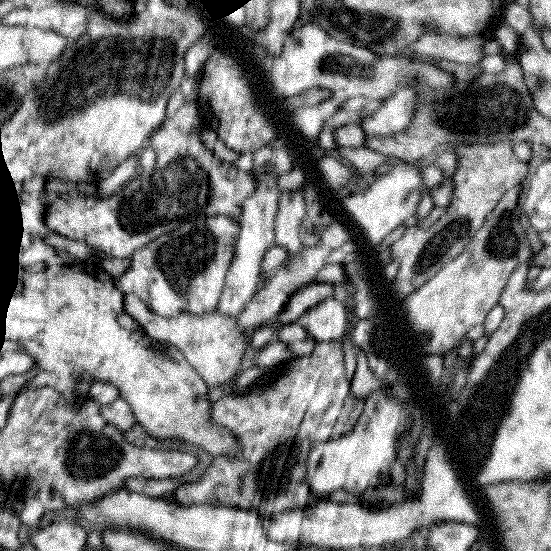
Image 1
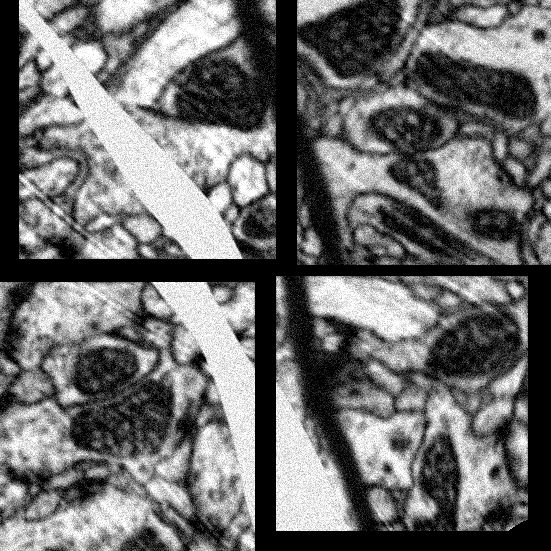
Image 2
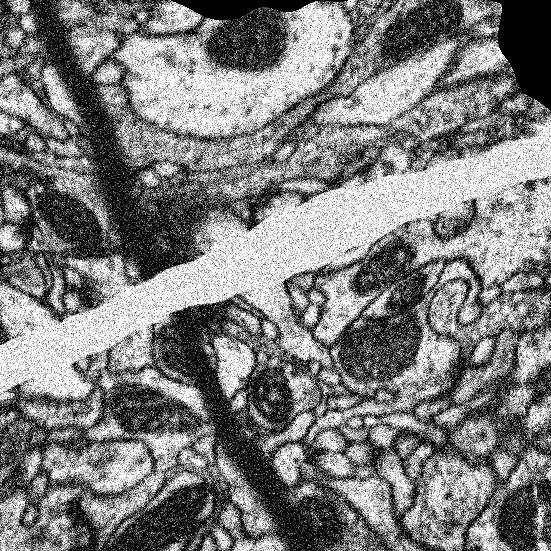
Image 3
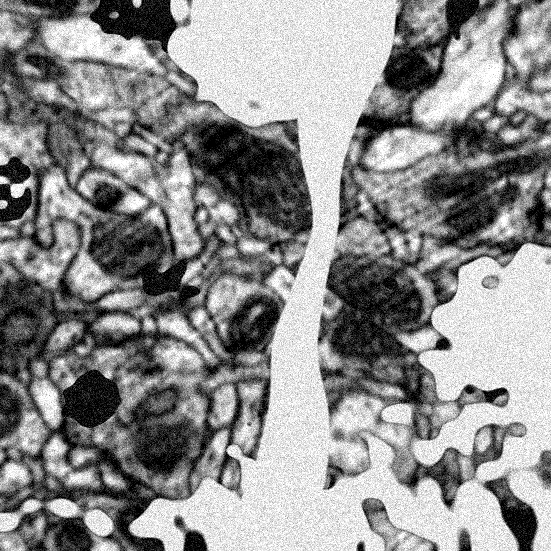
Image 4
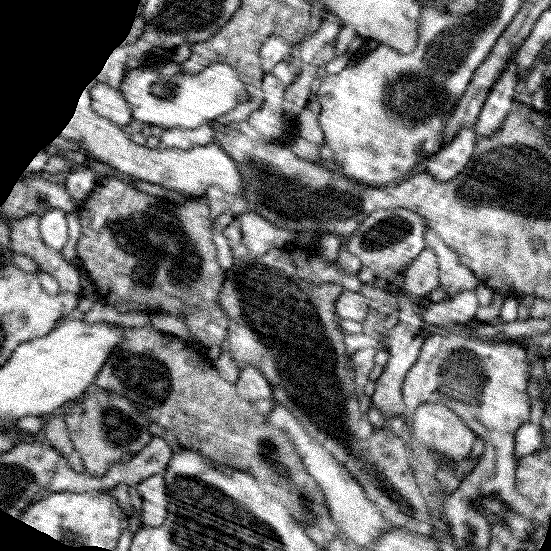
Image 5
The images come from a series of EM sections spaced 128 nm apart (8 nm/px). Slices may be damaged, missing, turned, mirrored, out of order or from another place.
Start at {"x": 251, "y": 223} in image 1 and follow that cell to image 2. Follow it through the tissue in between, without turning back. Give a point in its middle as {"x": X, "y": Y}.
{"x": 158, "y": 330}

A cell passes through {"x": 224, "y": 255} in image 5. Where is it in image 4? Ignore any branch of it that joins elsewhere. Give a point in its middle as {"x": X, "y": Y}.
{"x": 365, "y": 207}

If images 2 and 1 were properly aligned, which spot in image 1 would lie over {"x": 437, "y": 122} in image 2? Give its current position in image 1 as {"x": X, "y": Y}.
{"x": 447, "y": 375}

